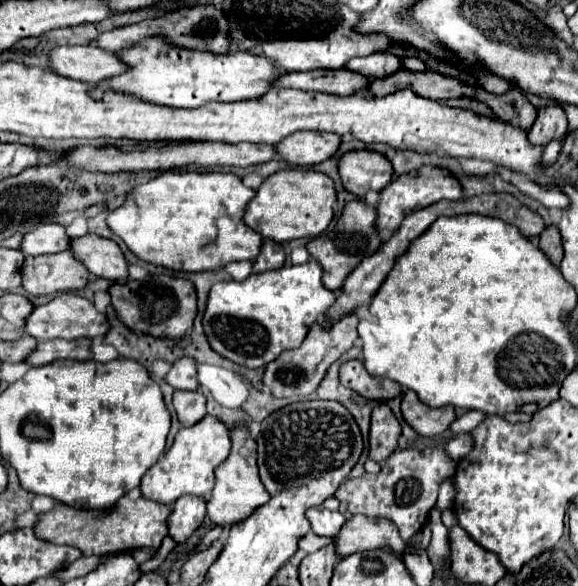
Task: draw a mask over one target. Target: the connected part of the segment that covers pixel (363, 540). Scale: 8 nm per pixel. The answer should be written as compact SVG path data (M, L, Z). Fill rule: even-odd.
M363 515L351 517L333 537L333 545L339 557L379 547L391 547L393 551L403 553L407 547L397 527L389 519L371 519Z

